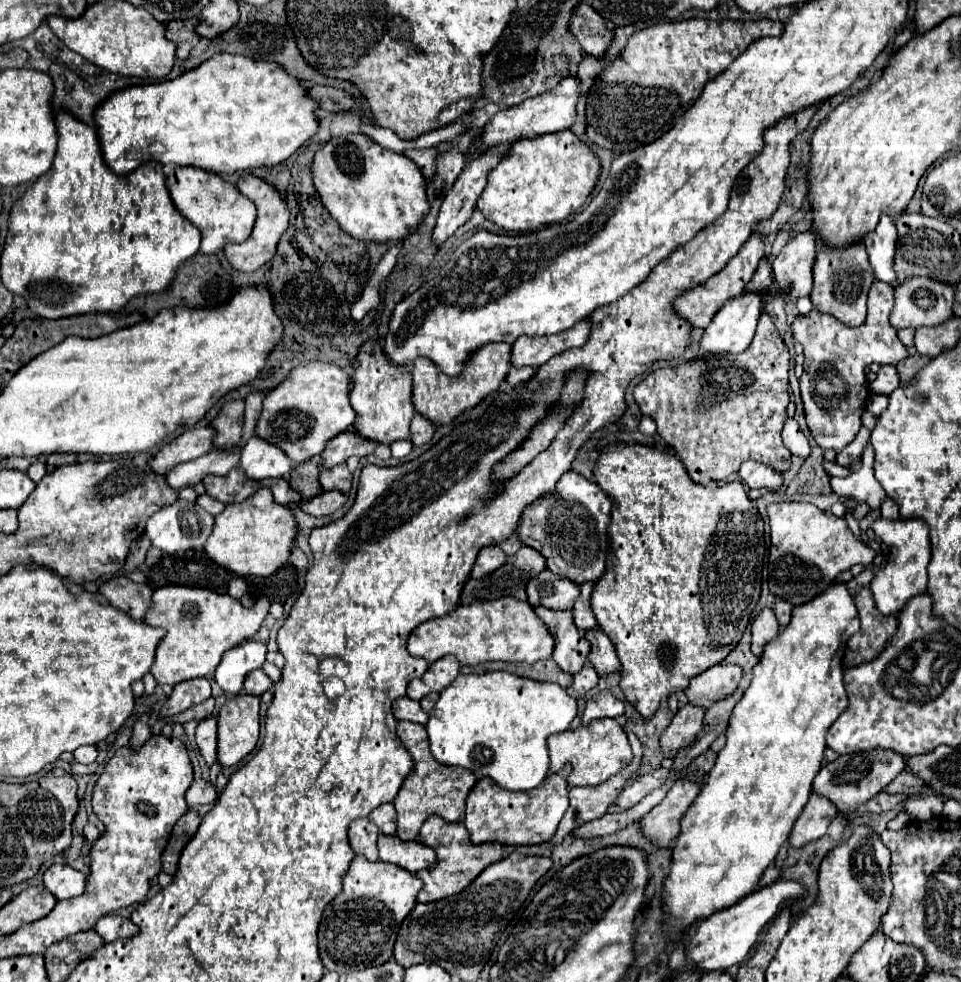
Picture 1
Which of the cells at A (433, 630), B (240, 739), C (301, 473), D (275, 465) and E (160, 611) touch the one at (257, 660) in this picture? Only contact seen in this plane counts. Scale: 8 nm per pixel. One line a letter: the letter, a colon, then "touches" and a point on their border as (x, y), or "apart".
A: apart
B: touches (235, 694)
C: apart
D: apart
E: touches (225, 651)

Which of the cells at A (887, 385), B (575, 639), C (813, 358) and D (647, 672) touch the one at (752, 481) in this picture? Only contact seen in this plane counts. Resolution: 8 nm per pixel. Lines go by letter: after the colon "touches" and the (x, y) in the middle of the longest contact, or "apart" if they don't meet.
A: apart
B: apart
C: apart
D: touches (744, 485)

